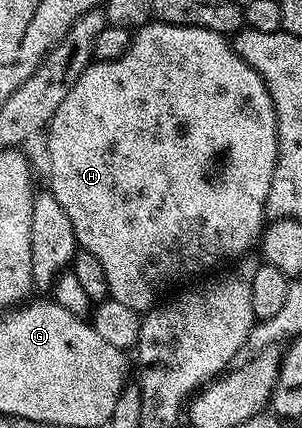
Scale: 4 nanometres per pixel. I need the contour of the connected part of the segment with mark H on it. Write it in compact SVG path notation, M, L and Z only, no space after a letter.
M150 22L136 29L123 55L114 60L91 62L87 70L79 74L79 82L71 86L67 98L63 98L59 110L55 110L50 118L45 138L45 152L49 155L47 190L55 194L59 206L63 206L67 218L71 218L78 245L99 258L103 274L107 274L108 299L123 302L123 306L131 306L131 310L145 314L166 295L164 292L172 284L177 284L196 272L205 272L216 264L237 260L244 252L249 252L252 248L254 251L258 247L267 223L267 190L271 190L271 178L277 165L275 106L261 75L233 49L232 43L226 37L217 32L160 22Z

